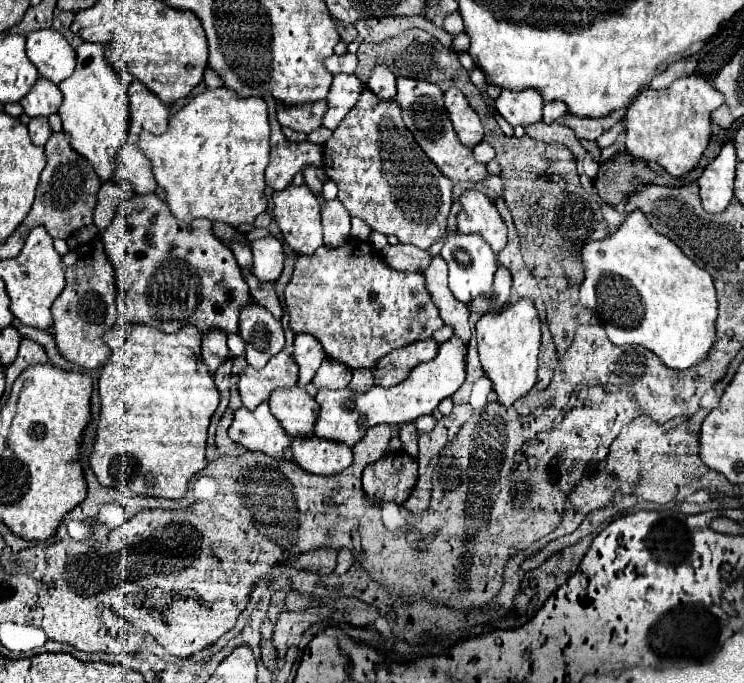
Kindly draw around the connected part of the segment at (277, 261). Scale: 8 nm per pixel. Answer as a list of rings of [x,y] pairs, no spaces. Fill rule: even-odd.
[[[275,236],[251,242],[253,274],[261,282],[275,282],[283,272],[283,244]]]

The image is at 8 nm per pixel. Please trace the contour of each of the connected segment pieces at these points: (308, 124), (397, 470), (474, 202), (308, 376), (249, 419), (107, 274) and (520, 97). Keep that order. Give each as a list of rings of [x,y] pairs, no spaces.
[[[319,100],[305,106],[277,106],[277,120],[295,132],[311,134],[323,122],[323,112],[327,112],[327,100]]]
[[[405,452],[385,456],[363,472],[363,490],[369,502],[403,504],[417,484],[417,462]]]
[[[465,190],[461,196],[463,210],[457,216],[459,232],[479,234],[493,252],[501,252],[507,244],[507,226],[495,204],[477,190]]]
[[[297,334],[293,360],[299,364],[299,382],[297,385],[305,388],[313,380],[321,362],[325,360],[325,352],[321,350],[321,344],[313,336]]]
[[[263,402],[255,412],[239,408],[229,426],[229,438],[247,450],[263,452],[275,460],[283,460],[283,450],[291,446],[291,438],[287,438],[267,402]]]
[[[101,238],[93,240],[91,244],[73,248],[67,256],[63,256],[65,264],[65,278],[67,286],[55,300],[53,312],[53,334],[59,352],[69,360],[83,368],[101,368],[109,356],[109,346],[101,340],[101,336],[115,326],[117,322],[117,288],[115,288],[115,272],[107,254],[103,250]]]
[[[533,88],[511,92],[503,90],[501,96],[495,100],[497,112],[511,124],[511,126],[529,126],[541,120],[543,98]]]

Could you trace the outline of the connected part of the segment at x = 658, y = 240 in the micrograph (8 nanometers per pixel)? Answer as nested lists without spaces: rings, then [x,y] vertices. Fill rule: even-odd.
[[[643,212],[629,214],[625,224],[605,240],[587,242],[581,250],[585,282],[581,284],[581,302],[595,312],[601,326],[613,344],[641,344],[657,354],[665,366],[673,370],[687,370],[701,360],[707,360],[715,344],[715,320],[717,320],[717,292],[709,272],[699,268],[687,258],[681,248],[667,236],[655,232]]]

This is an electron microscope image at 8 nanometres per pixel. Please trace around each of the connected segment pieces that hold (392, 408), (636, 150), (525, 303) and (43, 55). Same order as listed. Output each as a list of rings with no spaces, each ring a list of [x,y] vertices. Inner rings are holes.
[[[453,336],[451,340],[439,346],[439,352],[431,362],[419,364],[419,368],[415,368],[407,380],[403,380],[393,388],[373,386],[365,394],[355,394],[349,388],[343,390],[321,388],[315,398],[321,408],[319,420],[315,424],[315,436],[329,442],[343,442],[347,446],[355,446],[367,434],[367,430],[377,424],[405,424],[417,420],[423,414],[433,414],[437,404],[443,398],[453,396],[465,382],[467,378],[465,358],[467,358],[467,344],[463,344],[463,340]]]
[[[699,76],[679,78],[665,90],[643,90],[631,102],[625,116],[627,128],[625,148],[631,156],[657,162],[671,176],[679,178],[699,164],[711,138],[709,114],[721,104],[723,94],[717,92],[707,80]]]
[[[521,298],[517,304],[499,314],[485,314],[477,322],[477,342],[485,376],[497,392],[497,400],[509,408],[519,398],[529,394],[537,382],[537,356],[541,348],[541,324],[535,304],[529,298]]]
[[[47,28],[27,34],[27,56],[39,74],[53,84],[63,82],[75,70],[77,56],[61,32]]]

